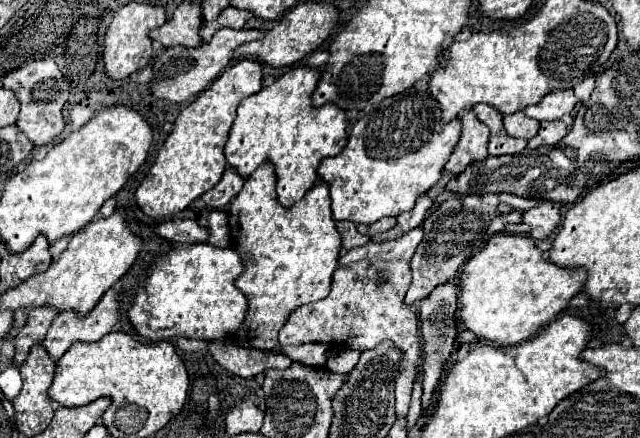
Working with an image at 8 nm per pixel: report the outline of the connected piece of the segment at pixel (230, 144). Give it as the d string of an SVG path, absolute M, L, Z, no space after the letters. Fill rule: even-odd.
M307 66L289 70L269 88L241 100L237 118L229 130L229 140L225 144L227 164L239 176L249 178L257 166L271 162L275 166L275 192L281 206L293 206L301 200L317 180L319 162L327 156L337 156L347 142L345 112L337 106L311 106L311 94L319 74L321 70Z

